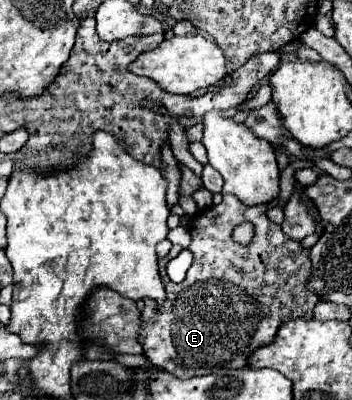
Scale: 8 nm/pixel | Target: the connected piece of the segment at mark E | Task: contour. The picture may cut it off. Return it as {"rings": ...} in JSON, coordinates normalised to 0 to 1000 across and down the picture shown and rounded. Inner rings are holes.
{"rings":[[[634,488],[634,503],[622,513],[599,513],[588,523],[565,523],[543,553],[537,553],[537,583],[543,583],[543,613],[531,618],[548,633],[548,663],[531,678],[531,693],[520,708],[491,708],[474,683],[469,663],[514,633],[520,618],[491,618],[474,643],[452,648],[452,688],[469,708],[474,748],[446,763],[440,753],[412,753],[406,768],[406,823],[395,833],[395,853],[406,863],[406,878],[418,898],[480,933],[491,933],[509,948],[543,948],[554,938],[594,938],[616,923],[679,923],[702,913],[707,888],[764,863],[787,823],[838,793],[889,793],[889,773],[906,753],[901,733],[889,733],[872,718],[872,703],[884,693],[884,653],[878,653],[878,623],[855,608],[810,593],[798,578],[798,563],[770,558],[753,538],[759,508],[696,518],[673,493]],[[707,553],[724,568],[724,588],[707,613],[668,608],[656,583],[673,563]]]}

